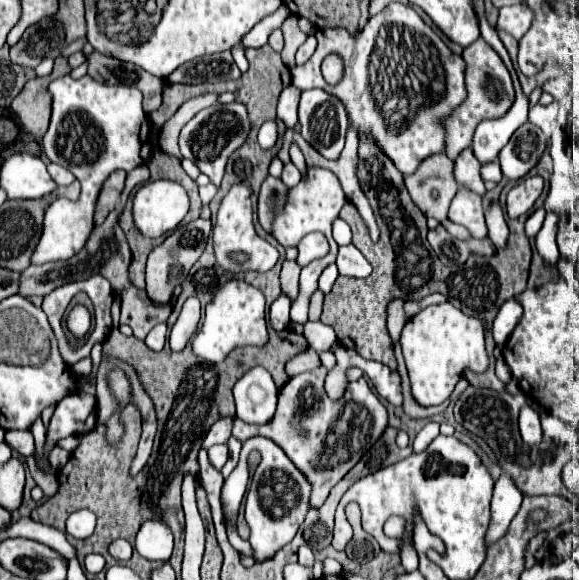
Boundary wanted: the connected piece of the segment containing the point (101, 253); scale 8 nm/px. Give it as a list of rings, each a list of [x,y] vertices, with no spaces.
[[[128,194],[120,198],[118,208],[106,218],[106,222],[100,224],[100,226],[96,226],[92,230],[92,236],[90,236],[88,244],[82,248],[82,252],[78,252],[76,256],[72,256],[66,262],[46,262],[46,264],[40,264],[40,266],[28,266],[22,272],[20,294],[26,296],[26,298],[34,296],[34,294],[36,296],[46,296],[52,290],[56,290],[56,288],[60,288],[64,284],[70,284],[70,282],[84,280],[90,274],[102,274],[102,276],[106,276],[106,280],[112,284],[112,288],[114,288],[116,294],[120,290],[124,290],[124,282],[128,282],[128,266],[130,266],[130,260],[132,260],[132,252],[130,252],[126,234],[122,232],[122,228],[118,224],[118,216],[122,212],[122,200],[128,200]]]

